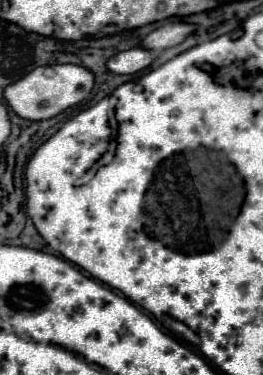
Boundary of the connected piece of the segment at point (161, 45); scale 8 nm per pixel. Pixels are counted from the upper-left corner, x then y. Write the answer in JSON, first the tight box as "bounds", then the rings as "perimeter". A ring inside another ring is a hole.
{"bounds":[141,21,195,51],"perimeter":[[[173,21],[173,23],[167,23],[155,31],[151,31],[143,41],[141,41],[141,47],[147,47],[151,51],[163,51],[167,47],[175,47],[179,45],[189,33],[195,31],[195,25],[189,25],[189,23],[181,23],[181,21]]]}

